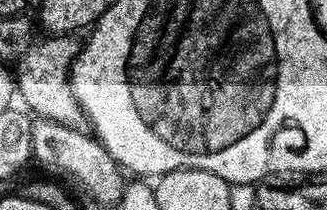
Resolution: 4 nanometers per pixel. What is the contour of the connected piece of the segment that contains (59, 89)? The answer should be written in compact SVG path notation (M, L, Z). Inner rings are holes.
M47 35L46 40L38 40L22 57L18 60L18 72L16 68L16 92L22 100L27 104L25 107L29 109L35 117L58 122L69 128L81 129L84 124L84 117L82 114L82 107L76 102L74 92L70 88L70 73L74 67L74 62L78 58L80 51L80 44L74 41L73 35L66 36L51 36Z

